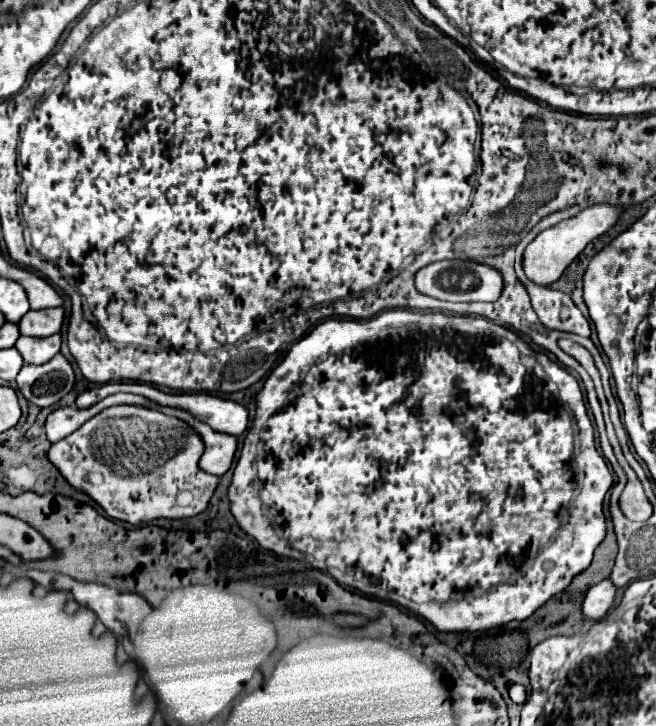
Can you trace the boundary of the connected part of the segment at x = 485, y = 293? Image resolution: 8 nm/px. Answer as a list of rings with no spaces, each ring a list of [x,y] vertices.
[[[442,260],[424,266],[416,276],[416,286],[422,294],[450,302],[496,302],[504,290],[500,272],[492,266],[472,260]]]

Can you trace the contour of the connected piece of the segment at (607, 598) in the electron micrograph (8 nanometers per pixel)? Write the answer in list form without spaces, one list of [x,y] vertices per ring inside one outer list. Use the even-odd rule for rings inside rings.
[[[602,580],[600,584],[592,586],[590,592],[586,594],[584,598],[584,606],[582,606],[582,612],[584,616],[588,618],[602,618],[614,604],[614,596],[616,596],[616,586],[612,584],[612,580]]]

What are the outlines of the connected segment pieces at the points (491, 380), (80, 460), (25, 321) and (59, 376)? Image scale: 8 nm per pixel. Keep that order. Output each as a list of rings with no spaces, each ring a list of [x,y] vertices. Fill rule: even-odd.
[[[388,310],[382,312],[374,318],[368,320],[338,320],[338,318],[330,318],[324,320],[322,324],[318,324],[308,336],[304,336],[300,342],[292,344],[290,352],[286,354],[286,358],[268,374],[266,384],[262,388],[262,392],[258,394],[258,408],[256,408],[256,418],[252,422],[252,428],[246,434],[244,446],[242,446],[242,454],[240,460],[236,462],[234,468],[234,478],[232,484],[228,488],[228,498],[232,502],[232,514],[238,520],[240,528],[250,534],[262,548],[268,548],[280,556],[286,558],[294,558],[294,560],[304,560],[308,564],[312,564],[314,568],[328,572],[334,580],[338,580],[338,584],[342,586],[352,586],[358,588],[360,592],[380,598],[384,602],[404,606],[426,619],[438,630],[444,632],[476,632],[476,630],[490,630],[490,628],[498,628],[502,624],[508,624],[512,620],[526,620],[528,616],[532,616],[546,600],[550,600],[554,594],[562,592],[570,580],[580,574],[582,570],[586,570],[592,562],[592,554],[596,550],[596,546],[604,540],[604,512],[602,512],[602,502],[606,492],[612,486],[612,474],[604,462],[604,458],[600,456],[600,452],[596,450],[594,444],[594,428],[592,422],[586,414],[586,406],[582,402],[582,392],[578,388],[578,382],[556,362],[550,362],[548,356],[534,352],[516,332],[498,326],[490,320],[484,318],[470,318],[470,316],[452,316],[452,314],[442,314],[442,312],[426,312],[426,314],[418,314],[412,310]],[[574,424],[578,428],[578,448],[574,450]]]
[[[110,406],[94,416],[80,428],[68,436],[68,440],[58,440],[48,450],[48,460],[58,468],[58,472],[66,478],[66,482],[88,494],[110,518],[122,520],[128,524],[144,524],[152,520],[178,520],[178,518],[192,518],[208,508],[212,494],[220,478],[204,472],[198,466],[198,460],[204,452],[204,442],[200,434],[188,426],[184,420],[174,416],[166,416],[160,410],[152,410],[146,406]],[[180,494],[186,494],[186,502],[180,502]]]
[[[46,308],[46,310],[30,310],[18,322],[20,332],[26,336],[46,338],[60,332],[64,322],[64,308]]]
[[[56,354],[42,366],[24,364],[16,378],[16,384],[28,402],[46,408],[56,404],[72,390],[74,370],[62,354]]]

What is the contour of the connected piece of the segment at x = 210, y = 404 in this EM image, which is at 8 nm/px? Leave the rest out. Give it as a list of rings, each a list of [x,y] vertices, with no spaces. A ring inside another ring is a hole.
[[[112,382],[112,384],[104,384],[104,386],[94,386],[86,392],[82,392],[78,398],[76,398],[76,406],[78,408],[90,408],[94,406],[96,402],[104,400],[106,396],[110,394],[116,394],[116,392],[130,392],[130,394],[142,394],[158,404],[164,404],[164,406],[180,406],[180,408],[186,408],[190,410],[192,414],[196,414],[198,418],[202,418],[204,422],[208,422],[214,430],[218,432],[228,432],[228,434],[234,434],[234,436],[240,436],[246,428],[248,428],[248,408],[244,408],[242,404],[234,402],[234,400],[226,400],[226,398],[220,398],[220,396],[212,396],[212,394],[176,394],[176,392],[162,392],[150,384],[138,384],[138,382]]]

